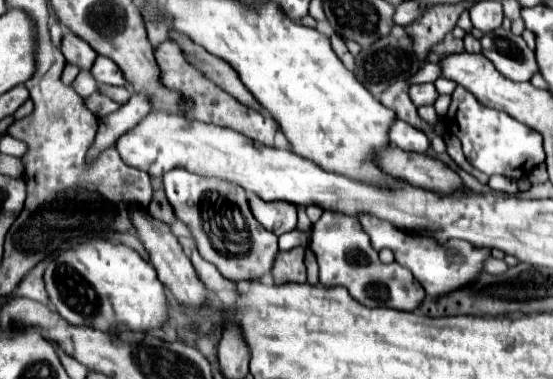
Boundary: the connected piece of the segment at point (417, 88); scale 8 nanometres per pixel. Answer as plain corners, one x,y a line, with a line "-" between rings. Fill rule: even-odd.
422,83
422,85
412,85
410,87
410,99
416,107
434,105
436,97
438,97
438,91
436,91
434,83

